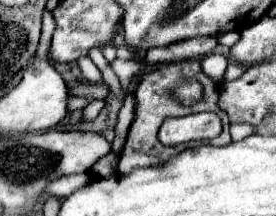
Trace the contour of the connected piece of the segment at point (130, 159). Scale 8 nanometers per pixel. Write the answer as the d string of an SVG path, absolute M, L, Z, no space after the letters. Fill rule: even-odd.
M186 59L186 61L180 61L180 63L170 63L170 65L164 65L164 67L158 67L150 73L144 75L144 79L140 81L138 89L136 89L136 117L130 125L130 131L128 131L128 139L126 139L126 145L124 149L120 151L120 159L118 159L118 173L120 175L128 175L134 167L154 167L154 165L160 165L160 163L166 163L170 157L178 155L180 151L184 151L186 147L196 147L194 143L186 143L186 145L178 145L178 147L164 147L160 141L158 141L158 129L164 121L164 117L168 115L188 115L188 113L200 113L200 111L206 111L206 109L214 109L214 113L220 115L222 119L222 125L224 125L224 131L220 133L220 137L216 139L210 139L206 143L210 145L228 145L230 143L230 133L228 133L228 115L218 107L218 85L216 81L212 81L200 67L200 61L196 59ZM188 79L194 79L198 83L202 83L204 87L204 95L198 103L194 105L180 105L180 103L174 103L172 99L172 91L182 85L184 81Z

